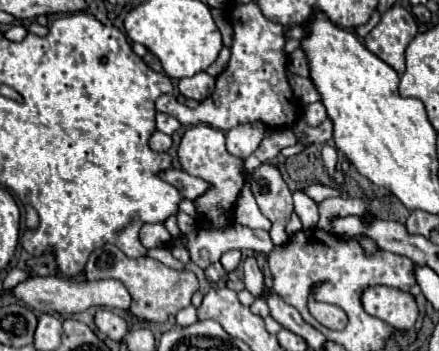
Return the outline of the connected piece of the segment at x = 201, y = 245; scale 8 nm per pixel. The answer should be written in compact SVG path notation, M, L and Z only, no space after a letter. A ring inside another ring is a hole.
M238 222L224 228L196 228L192 234L186 234L186 250L190 252L190 260L200 268L218 262L220 254L234 248L268 254L272 246L274 244L266 230L252 230Z

